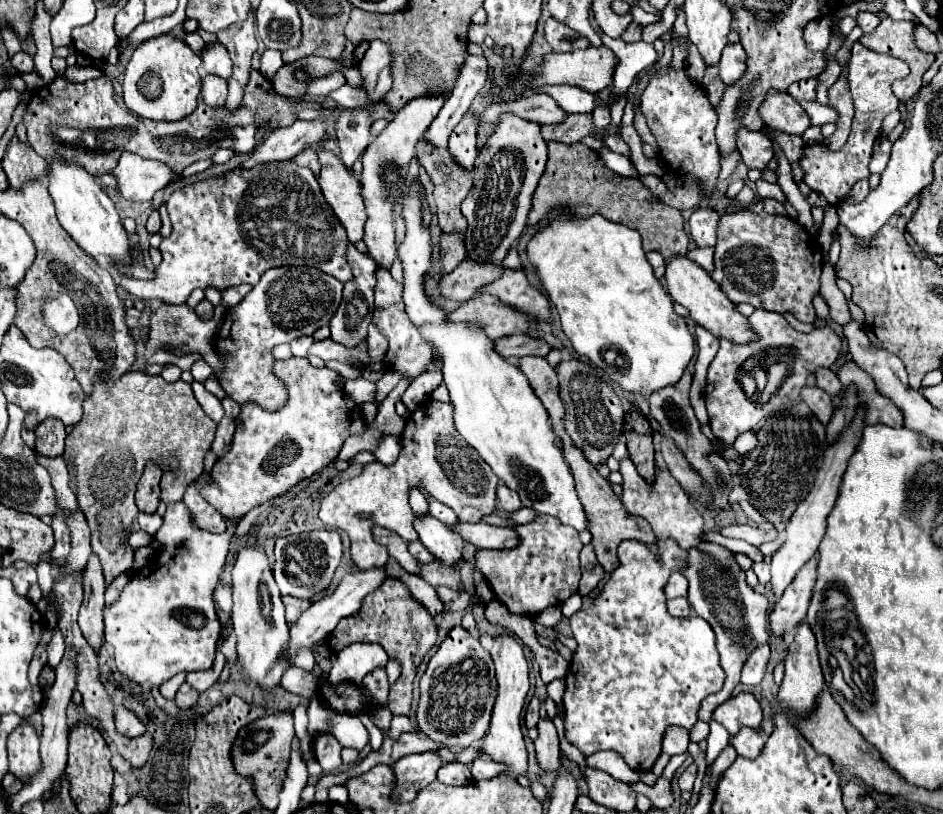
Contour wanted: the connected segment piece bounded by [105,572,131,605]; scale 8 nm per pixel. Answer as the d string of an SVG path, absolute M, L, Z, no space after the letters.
M130 572L120 574L107 587L105 591L105 605L110 605L111 603L115 602L118 599L120 593L131 579L130 574L131 574Z

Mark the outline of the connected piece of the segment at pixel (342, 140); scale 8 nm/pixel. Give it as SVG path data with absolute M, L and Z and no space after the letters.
M368 107L354 109L354 111L344 109L342 117L338 119L336 135L338 135L338 145L340 145L340 159L342 159L342 163L350 169L350 173L352 173L352 165L354 165L354 161L364 153L364 149L366 149L368 143L370 143L370 133L368 133L370 125L372 125L372 123L370 123L370 119L368 119Z

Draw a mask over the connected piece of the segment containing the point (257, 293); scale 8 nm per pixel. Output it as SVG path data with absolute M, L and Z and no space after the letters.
M286 265L286 267L272 267L272 269L264 271L264 275L256 283L256 287L236 307L232 307L226 313L222 331L216 339L214 349L218 351L224 369L214 371L214 377L218 379L220 387L226 391L226 397L230 397L232 401L236 401L240 405L254 403L254 405L262 407L264 411L278 411L280 407L284 407L284 403L288 401L288 387L274 373L276 359L272 355L272 349L280 343L290 343L294 339L308 337L316 329L328 325L330 319L334 317L334 313L338 311L340 301L342 301L342 283L338 279L332 279L330 275L326 275L320 269Z

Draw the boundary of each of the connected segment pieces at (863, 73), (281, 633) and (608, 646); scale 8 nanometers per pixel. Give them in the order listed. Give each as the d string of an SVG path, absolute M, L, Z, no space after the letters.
M854 43L848 85L850 85L850 93L852 93L852 99L856 105L856 123L852 123L850 137L848 137L846 145L838 151L832 151L822 143L806 145L804 155L800 159L800 167L804 171L802 181L806 185L810 185L814 191L822 193L828 199L828 203L832 203L832 205L842 203L858 179L870 177L868 163L872 157L872 147L874 147L876 139L880 137L882 121L890 111L896 111L900 105L900 101L892 93L892 83L898 79L904 79L908 75L910 75L908 63L904 63L896 57L890 57L890 55L874 53L860 43Z
M248 545L238 551L232 569L232 625L236 633L236 651L242 669L250 679L258 681L262 689L272 689L280 683L286 665L280 661L288 643L288 625L284 619L284 605L280 591L274 583L270 563L262 545Z
M674 539L656 541L656 551L640 541L624 541L618 547L618 569L610 575L590 609L582 609L570 617L572 635L578 643L566 673L564 691L564 735L584 755L596 751L616 751L634 771L650 771L662 753L662 735L668 725L692 729L696 707L700 701L722 689L726 671L720 665L716 637L706 619L690 615L686 619L672 617L666 609L664 585L672 571L688 561L688 551L678 547Z

